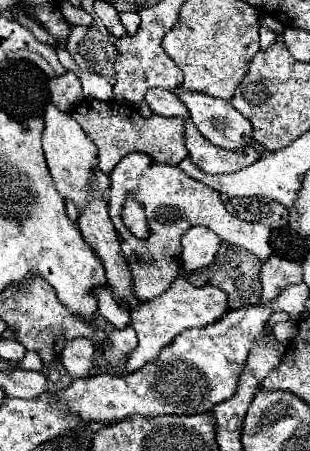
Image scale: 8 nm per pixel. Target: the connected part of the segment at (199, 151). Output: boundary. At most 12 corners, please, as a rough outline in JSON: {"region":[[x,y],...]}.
{"region":[[189,118],[185,144],[209,174],[231,174],[259,158],[253,146],[211,144]]}

